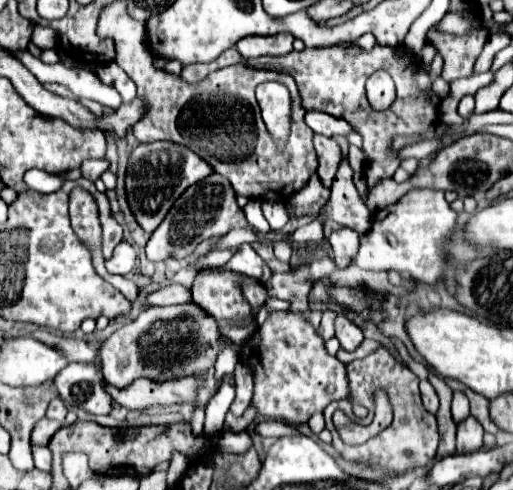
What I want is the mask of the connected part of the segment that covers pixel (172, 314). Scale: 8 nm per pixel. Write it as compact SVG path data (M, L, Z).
M174 306L148 308L134 322L122 326L102 342L102 372L106 384L118 390L128 388L136 378L168 382L206 372L216 364L220 348L218 326L204 310L176 310Z

